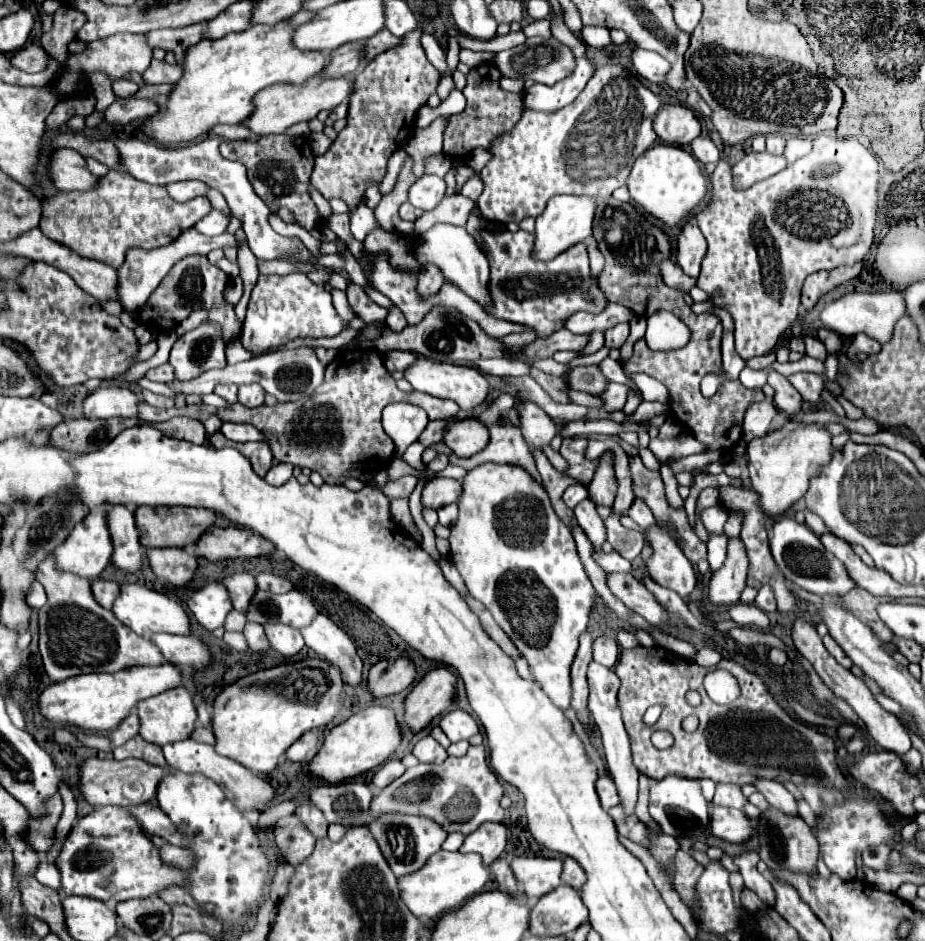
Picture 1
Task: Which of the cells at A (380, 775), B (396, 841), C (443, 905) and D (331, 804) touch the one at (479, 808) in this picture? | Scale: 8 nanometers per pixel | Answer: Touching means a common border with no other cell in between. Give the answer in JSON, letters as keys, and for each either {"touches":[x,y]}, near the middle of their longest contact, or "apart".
{"A":{"touches":[393,780]},"B":{"touches":[415,815]},"C":"apart","D":{"touches":[370,805]}}

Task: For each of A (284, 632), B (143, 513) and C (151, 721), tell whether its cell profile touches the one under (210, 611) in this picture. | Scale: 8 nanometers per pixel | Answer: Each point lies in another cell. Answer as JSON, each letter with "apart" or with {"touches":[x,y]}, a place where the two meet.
{"A":"apart","B":"apart","C":"apart"}

